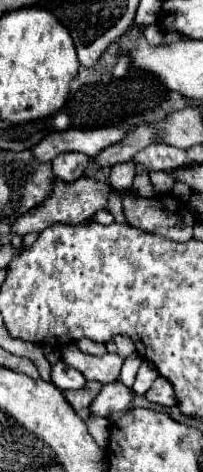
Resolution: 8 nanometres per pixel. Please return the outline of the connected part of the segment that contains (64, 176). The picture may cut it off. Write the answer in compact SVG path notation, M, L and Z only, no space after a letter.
M79 152L59 154L53 160L53 172L63 182L75 182L79 180L79 176L83 176L87 164L89 164L89 156L85 154L79 154Z

